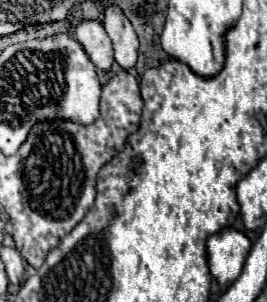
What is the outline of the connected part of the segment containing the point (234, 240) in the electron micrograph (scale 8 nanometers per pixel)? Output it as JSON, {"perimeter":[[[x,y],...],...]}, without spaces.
{"perimeter":[[[224,228],[208,238],[208,264],[220,286],[228,286],[240,276],[250,248],[250,238],[234,228]]]}

